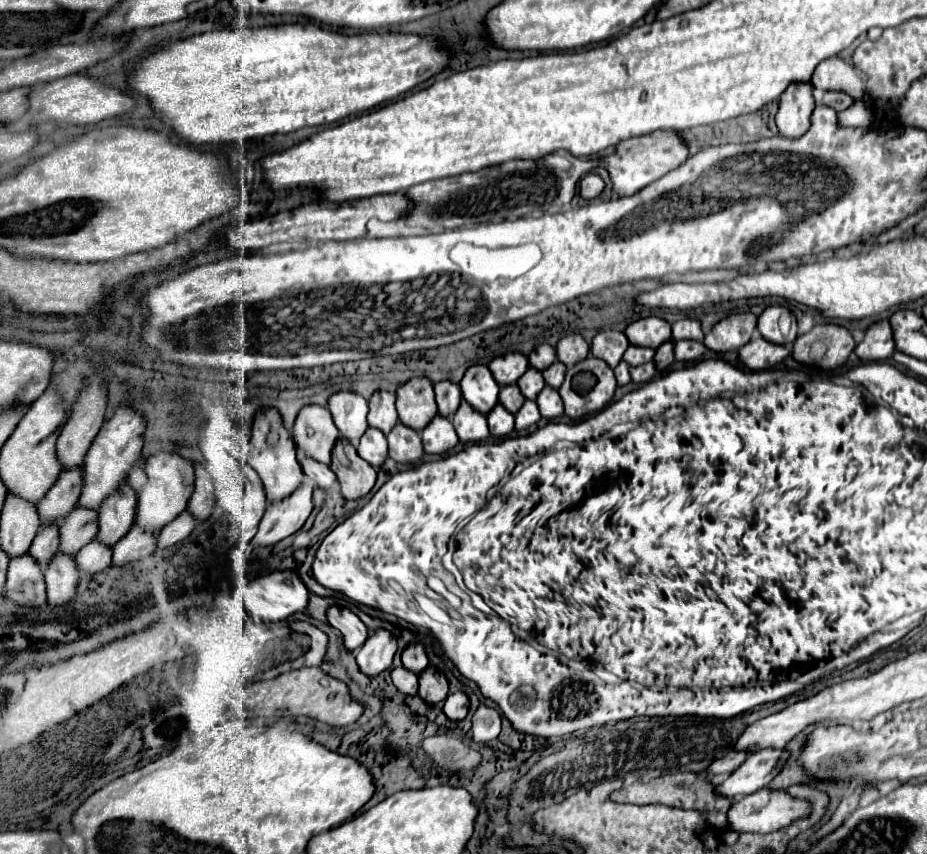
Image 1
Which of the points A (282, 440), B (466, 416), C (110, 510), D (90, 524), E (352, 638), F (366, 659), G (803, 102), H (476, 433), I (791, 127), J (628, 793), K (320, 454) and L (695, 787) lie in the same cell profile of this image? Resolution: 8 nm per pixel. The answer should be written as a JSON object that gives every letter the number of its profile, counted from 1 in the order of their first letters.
{"A":1,"B":2,"C":3,"D":4,"E":5,"F":6,"G":7,"H":2,"I":7,"J":8,"K":9,"L":8}

